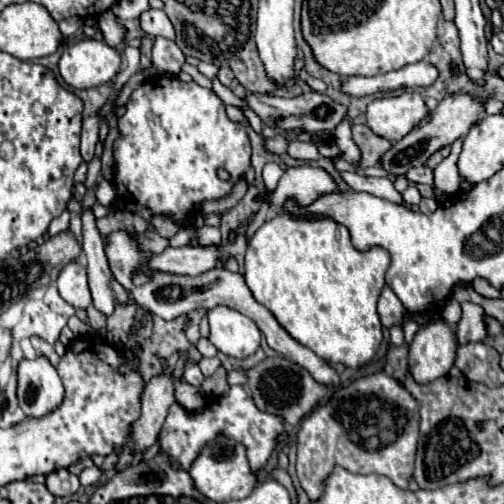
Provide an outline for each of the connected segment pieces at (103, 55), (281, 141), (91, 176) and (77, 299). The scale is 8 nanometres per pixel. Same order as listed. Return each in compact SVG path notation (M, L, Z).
M84 39L64 49L58 69L70 87L90 89L104 85L118 75L120 55L104 41Z
M274 135L274 137L270 137L270 139L264 139L264 147L266 147L266 151L276 153L276 155L286 153L288 143L290 143L290 139L284 137L284 135Z
M94 157L93 160L88 164L88 171L86 180L84 182L87 188L94 187L97 184L101 174L101 161L99 158Z
M72 261L64 265L64 269L58 275L58 293L64 301L68 301L72 307L86 309L92 299L88 291L88 279L86 279L86 267L82 267L78 261Z

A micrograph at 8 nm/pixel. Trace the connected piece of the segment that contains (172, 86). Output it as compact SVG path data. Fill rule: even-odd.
M150 77L128 99L126 113L118 119L120 137L114 141L114 187L116 207L132 211L150 219L154 215L168 215L180 223L188 223L194 209L204 199L220 199L230 193L232 185L242 177L250 165L250 141L242 123L232 123L226 117L224 103L210 89L198 83L184 83L178 77ZM226 169L230 181L220 181L216 171Z

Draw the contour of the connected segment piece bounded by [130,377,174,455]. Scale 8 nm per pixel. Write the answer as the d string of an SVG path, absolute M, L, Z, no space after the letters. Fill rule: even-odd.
M154 377L142 393L142 413L132 425L130 445L132 455L144 453L156 443L158 431L166 419L168 407L174 401L174 387L170 377Z

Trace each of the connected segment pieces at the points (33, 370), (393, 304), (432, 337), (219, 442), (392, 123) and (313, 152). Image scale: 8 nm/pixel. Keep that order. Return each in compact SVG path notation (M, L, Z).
M24 359L18 365L18 401L28 417L44 417L64 401L64 387L56 369L44 359Z
M386 285L380 299L378 299L378 315L384 327L392 327L396 323L400 323L404 319L404 305L400 303L400 299L396 297L396 293Z
M446 323L424 325L408 353L408 373L416 383L432 383L440 375L448 375L456 355L456 335Z
M220 437L216 441L208 443L200 451L198 459L192 463L190 475L192 475L194 487L204 497L212 499L214 503L226 503L226 501L232 501L232 499L244 499L244 497L250 495L250 491L256 485L256 475L248 467L244 445L240 445L240 443L236 443L234 439L228 439L228 437Z
M406 91L398 97L374 99L368 103L368 127L388 141L400 141L428 113L424 97L418 91Z
M300 141L290 143L290 155L294 155L296 159L302 159L302 161L318 161L320 159L320 151L316 145L300 143Z

